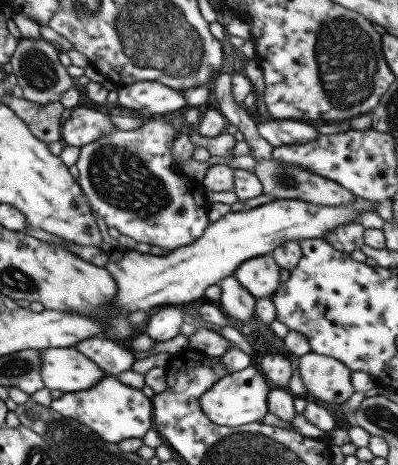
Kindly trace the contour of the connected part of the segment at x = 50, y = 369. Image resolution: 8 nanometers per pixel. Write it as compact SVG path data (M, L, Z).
M74 347L41 349L40 376L44 387L50 390L77 392L93 387L103 378L103 370Z

